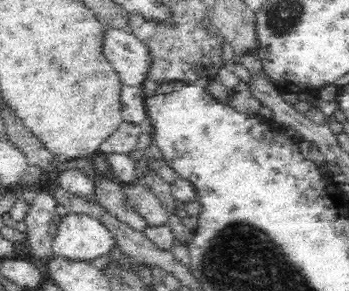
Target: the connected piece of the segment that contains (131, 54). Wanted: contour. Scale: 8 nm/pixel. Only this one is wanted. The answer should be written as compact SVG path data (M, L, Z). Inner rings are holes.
M108 29L103 43L103 53L113 64L125 85L144 85L153 56L150 47L137 39L130 30Z

